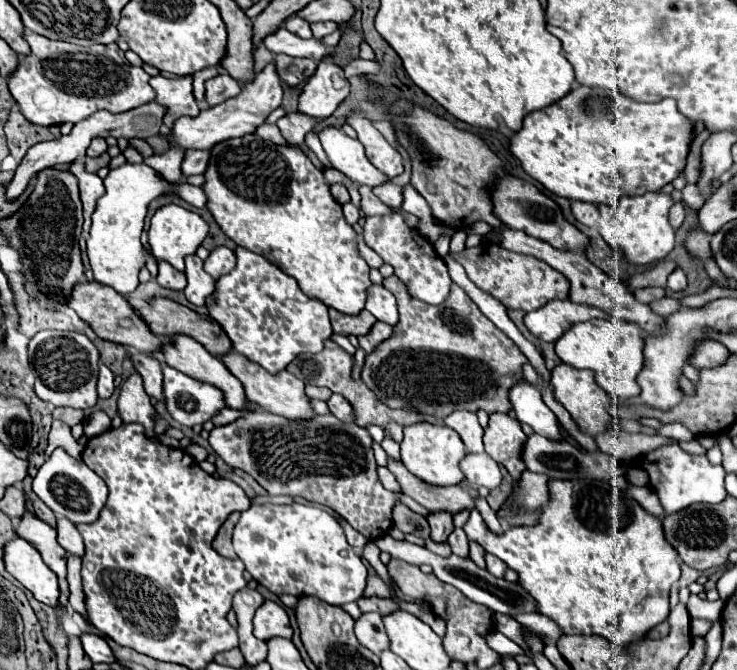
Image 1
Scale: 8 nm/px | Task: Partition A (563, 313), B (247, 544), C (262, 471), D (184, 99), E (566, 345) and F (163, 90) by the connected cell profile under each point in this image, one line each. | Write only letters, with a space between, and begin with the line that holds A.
A
B
C
D F
E

